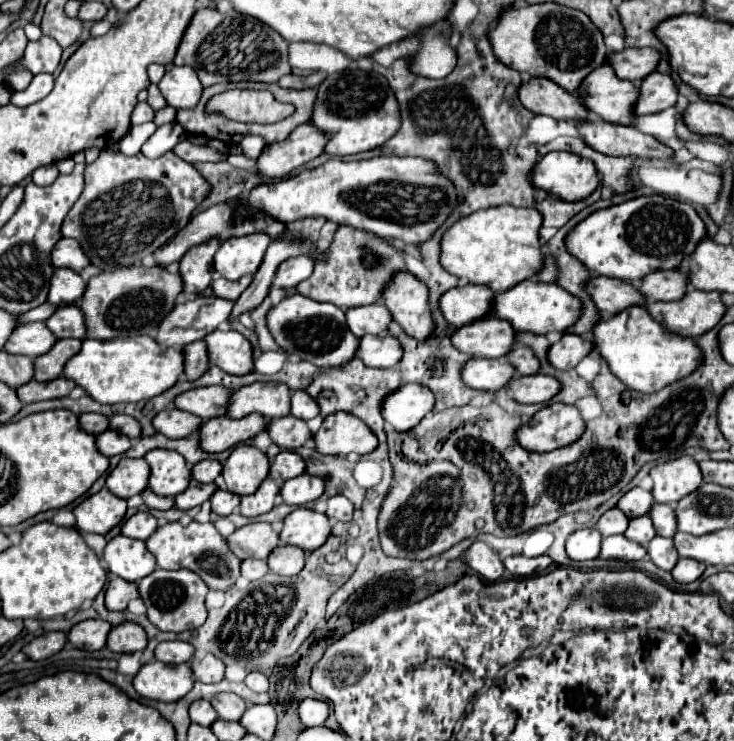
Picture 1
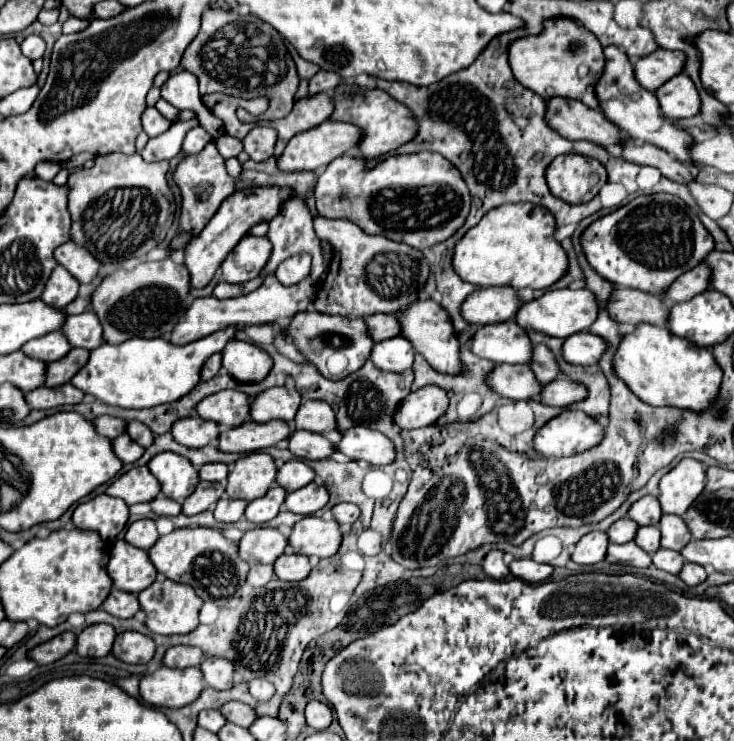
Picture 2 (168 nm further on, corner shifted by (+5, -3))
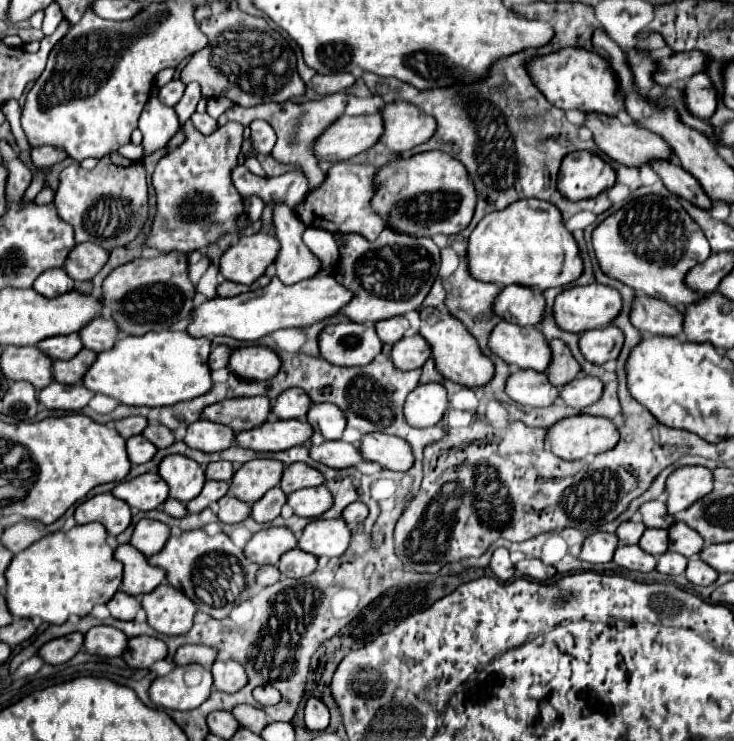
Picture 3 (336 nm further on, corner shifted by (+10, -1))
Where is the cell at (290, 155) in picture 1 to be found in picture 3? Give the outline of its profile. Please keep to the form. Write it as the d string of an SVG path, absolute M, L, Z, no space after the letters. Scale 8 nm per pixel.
M380 114L370 116L340 116L316 144L316 156L320 162L342 162L370 150L384 132L384 120Z

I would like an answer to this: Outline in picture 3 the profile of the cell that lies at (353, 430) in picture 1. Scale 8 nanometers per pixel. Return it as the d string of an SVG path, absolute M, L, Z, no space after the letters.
M372 432L362 438L360 452L366 460L378 462L380 466L388 470L400 470L406 472L414 466L414 454L412 446L396 436L388 436L382 432Z

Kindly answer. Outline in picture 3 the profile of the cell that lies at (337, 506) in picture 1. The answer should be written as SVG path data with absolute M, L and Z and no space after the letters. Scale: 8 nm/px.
M352 502L350 506L346 506L346 510L342 512L342 518L348 524L358 524L368 516L368 506L364 502Z

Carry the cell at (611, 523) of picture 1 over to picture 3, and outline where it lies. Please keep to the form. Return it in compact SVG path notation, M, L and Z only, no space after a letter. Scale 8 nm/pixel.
M624 522L618 526L616 536L618 536L620 544L638 544L644 530L646 530L646 526L642 522L638 522L638 524L636 522Z

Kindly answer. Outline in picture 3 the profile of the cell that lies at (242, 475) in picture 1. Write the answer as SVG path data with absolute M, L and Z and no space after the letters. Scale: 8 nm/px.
M250 460L230 480L230 494L234 494L242 502L254 504L270 488L280 484L282 472L284 464L278 460Z

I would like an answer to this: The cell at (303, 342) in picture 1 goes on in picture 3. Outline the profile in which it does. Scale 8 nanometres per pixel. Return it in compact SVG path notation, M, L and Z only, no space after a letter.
M338 324L320 334L320 354L338 366L366 366L382 352L374 324Z

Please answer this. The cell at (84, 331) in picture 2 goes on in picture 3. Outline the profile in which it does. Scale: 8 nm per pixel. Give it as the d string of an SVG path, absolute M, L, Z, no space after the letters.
M96 318L92 324L88 324L80 330L84 348L90 348L94 352L104 352L104 350L114 348L118 334L120 334L120 328L116 326L116 322L106 320L106 318Z

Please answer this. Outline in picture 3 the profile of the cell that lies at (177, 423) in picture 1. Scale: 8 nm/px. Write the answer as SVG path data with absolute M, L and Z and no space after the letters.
M202 418L188 426L184 442L202 452L222 452L234 444L234 438L236 432L232 428Z

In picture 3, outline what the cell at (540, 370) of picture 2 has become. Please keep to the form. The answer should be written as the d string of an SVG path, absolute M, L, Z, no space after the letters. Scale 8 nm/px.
M552 340L550 348L552 348L552 364L548 366L546 374L552 380L552 384L562 388L570 380L574 380L582 372L582 368L570 354L570 348L566 346L564 340Z

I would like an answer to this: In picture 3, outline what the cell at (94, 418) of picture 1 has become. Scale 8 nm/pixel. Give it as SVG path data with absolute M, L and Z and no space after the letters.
M130 416L130 418L122 418L122 420L116 420L114 426L118 428L118 432L124 436L124 438L132 438L132 436L138 436L144 432L144 428L148 426L148 420L144 416Z

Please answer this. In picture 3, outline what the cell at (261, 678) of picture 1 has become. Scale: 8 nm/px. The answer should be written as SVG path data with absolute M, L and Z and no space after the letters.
M258 686L256 690L254 690L254 698L262 704L262 706L274 706L274 704L278 704L281 700L280 692L274 688L274 686Z

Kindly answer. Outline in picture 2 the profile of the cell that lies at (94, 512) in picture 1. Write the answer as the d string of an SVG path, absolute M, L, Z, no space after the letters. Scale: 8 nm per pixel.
M99 494L93 500L79 504L73 512L73 524L79 530L93 530L105 542L111 542L125 528L127 518L127 504L121 498L107 494Z

